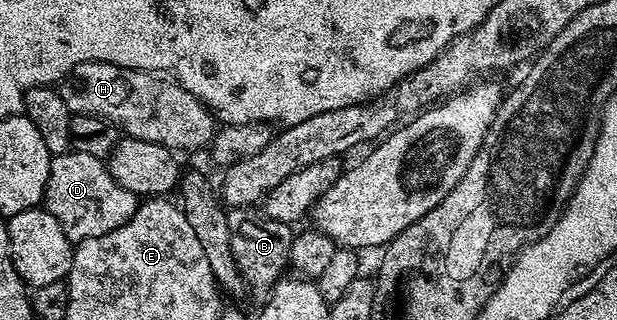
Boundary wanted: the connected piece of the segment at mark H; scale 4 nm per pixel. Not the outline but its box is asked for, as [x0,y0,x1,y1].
[58,63,217,153]

